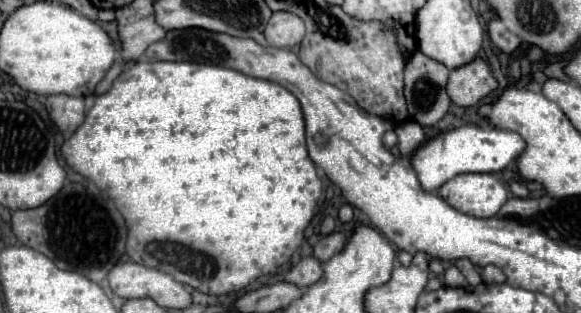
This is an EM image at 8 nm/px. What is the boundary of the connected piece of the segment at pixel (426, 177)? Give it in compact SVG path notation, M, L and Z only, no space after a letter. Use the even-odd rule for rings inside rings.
M461 126L449 132L441 132L423 144L413 156L411 164L421 182L423 190L435 192L441 188L449 178L465 172L499 172L507 164L515 162L517 156L525 150L525 142L519 134L499 130L493 126L479 128L479 126Z

